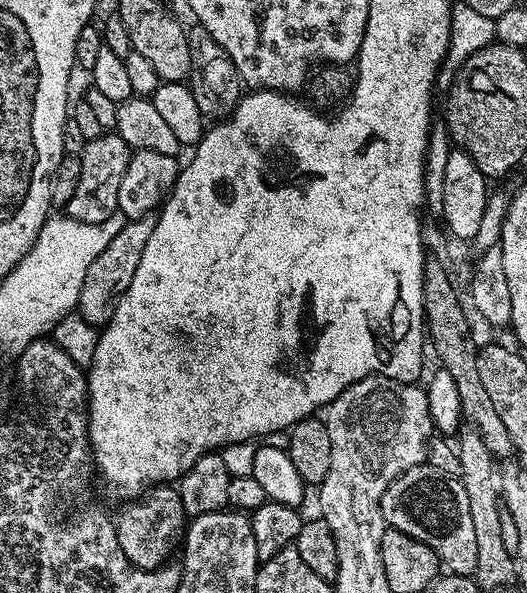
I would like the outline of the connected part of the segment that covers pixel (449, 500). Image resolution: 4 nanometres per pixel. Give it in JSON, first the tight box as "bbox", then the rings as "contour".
{"bbox":[381,463,477,576],"contour":[[[423,463],[399,474],[381,499],[381,513],[388,527],[399,530],[435,550],[442,565],[452,575],[473,576],[477,571],[475,529],[467,503],[467,490],[460,479]]]}

